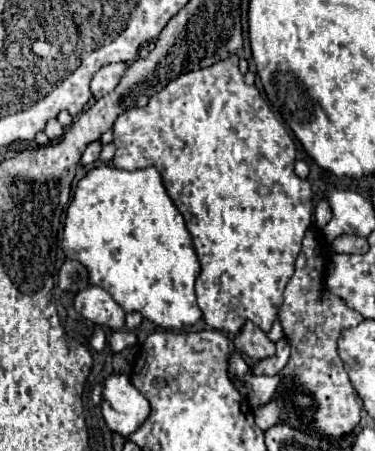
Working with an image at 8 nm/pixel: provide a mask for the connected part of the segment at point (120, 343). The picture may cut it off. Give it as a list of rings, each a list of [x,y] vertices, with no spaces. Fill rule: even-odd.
[[[114,331],[110,335],[112,353],[122,353],[124,349],[130,349],[134,345],[136,345],[136,335],[132,331]]]

